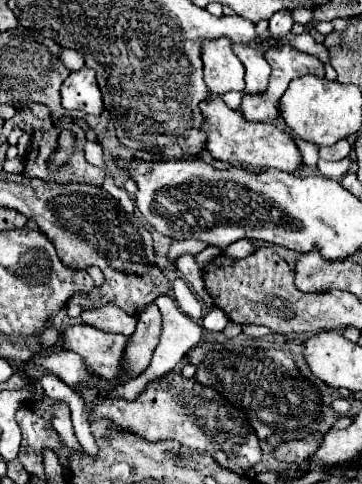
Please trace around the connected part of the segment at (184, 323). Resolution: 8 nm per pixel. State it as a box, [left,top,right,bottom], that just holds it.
[103,295,203,399]

